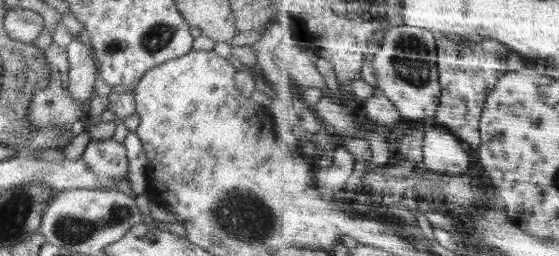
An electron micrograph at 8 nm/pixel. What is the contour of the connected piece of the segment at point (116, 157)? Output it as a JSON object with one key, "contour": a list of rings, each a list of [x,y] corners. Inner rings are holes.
{"contour":[[[114,138],[95,141],[86,146],[82,159],[92,169],[93,174],[108,174],[121,180],[128,180],[128,162],[125,145]]]}

